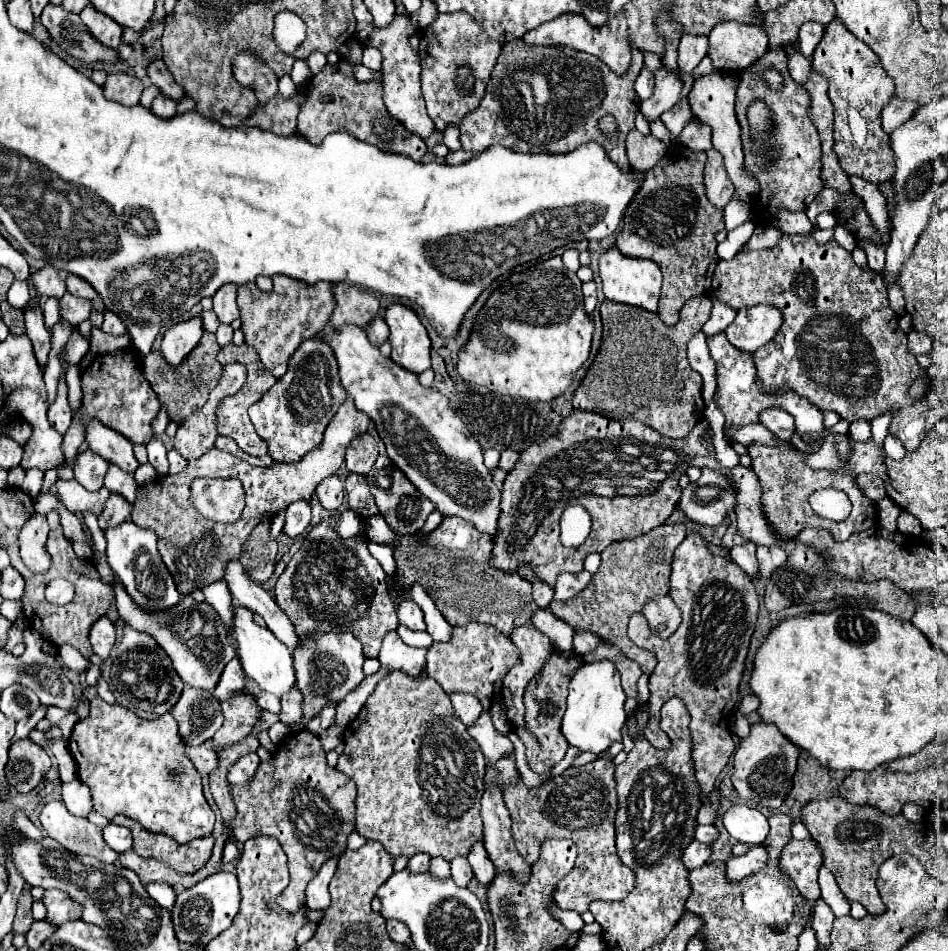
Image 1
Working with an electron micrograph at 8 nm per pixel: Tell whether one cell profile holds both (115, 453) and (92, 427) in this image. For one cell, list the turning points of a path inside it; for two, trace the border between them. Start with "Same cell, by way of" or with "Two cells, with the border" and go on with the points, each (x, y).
Same cell, by way of (111, 454)

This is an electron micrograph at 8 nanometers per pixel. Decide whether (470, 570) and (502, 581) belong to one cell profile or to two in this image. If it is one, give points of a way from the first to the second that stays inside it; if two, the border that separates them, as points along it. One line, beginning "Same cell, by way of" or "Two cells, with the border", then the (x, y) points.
Same cell, by way of (484, 582)

